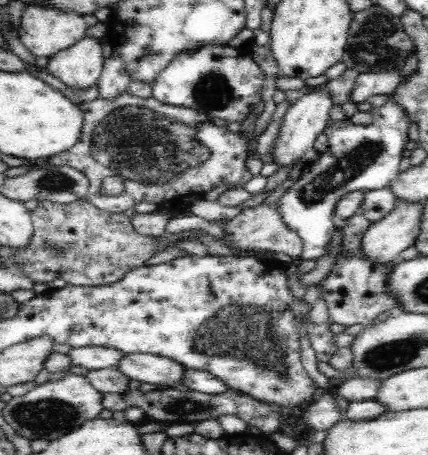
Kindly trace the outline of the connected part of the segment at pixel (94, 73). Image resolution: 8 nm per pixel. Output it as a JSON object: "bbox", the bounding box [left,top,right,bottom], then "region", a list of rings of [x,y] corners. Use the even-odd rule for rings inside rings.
{"bbox":[47,37,106,89],"region":[[[82,37],[76,44],[48,60],[47,72],[74,89],[97,84],[103,70],[106,40]]]}

